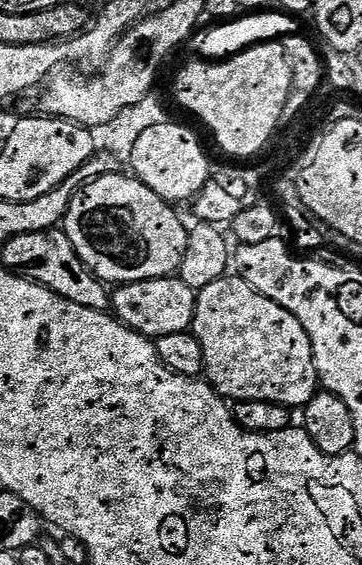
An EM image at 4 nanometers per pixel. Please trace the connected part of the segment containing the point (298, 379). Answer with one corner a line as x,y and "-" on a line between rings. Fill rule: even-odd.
223,277
212,281
212,285
197,292
197,296
192,333
196,337
196,341
200,341
200,349
204,349
204,365
206,366
204,378
223,399
227,401
268,401
291,409
305,408
306,404
312,401
312,397
320,390
316,365
312,357
312,341
308,341
308,333
304,333
304,325
300,325
300,321
296,321
296,317
292,317
292,313
288,313
288,309
284,309
280,305
276,305
276,301
256,293
256,289
252,289
252,285
248,285
237,277

